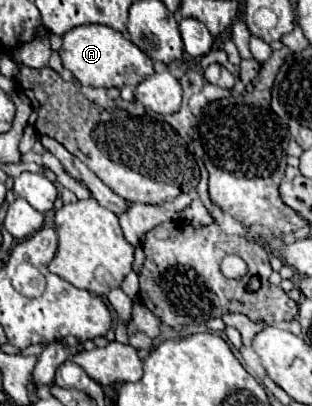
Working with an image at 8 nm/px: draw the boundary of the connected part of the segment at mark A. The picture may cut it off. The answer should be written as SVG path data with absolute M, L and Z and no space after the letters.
M100 24L76 26L74 30L66 32L64 44L58 54L62 58L64 68L68 68L80 84L92 86L92 88L136 86L144 78L154 74L152 60L138 46L134 46L120 32L116 32L108 26L100 26Z

